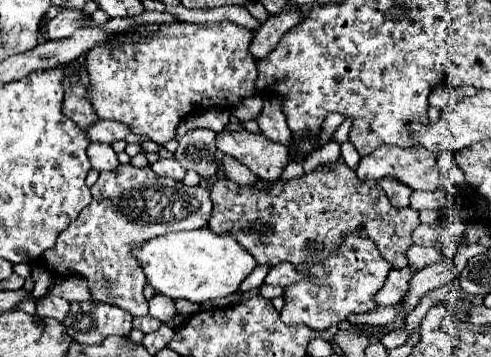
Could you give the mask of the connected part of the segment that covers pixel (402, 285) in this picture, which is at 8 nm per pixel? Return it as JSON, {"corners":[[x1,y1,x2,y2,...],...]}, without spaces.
{"corners":[[407,266,401,270,393,270,383,286,383,290,379,290,379,306,389,306,389,304,397,304,401,302,401,298,405,298,407,290,409,290,409,282,415,276,415,268]]}

